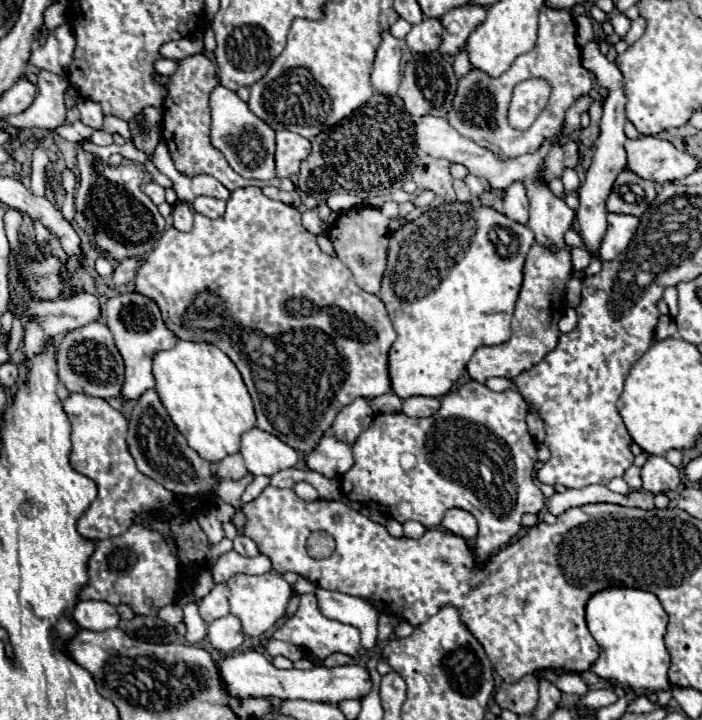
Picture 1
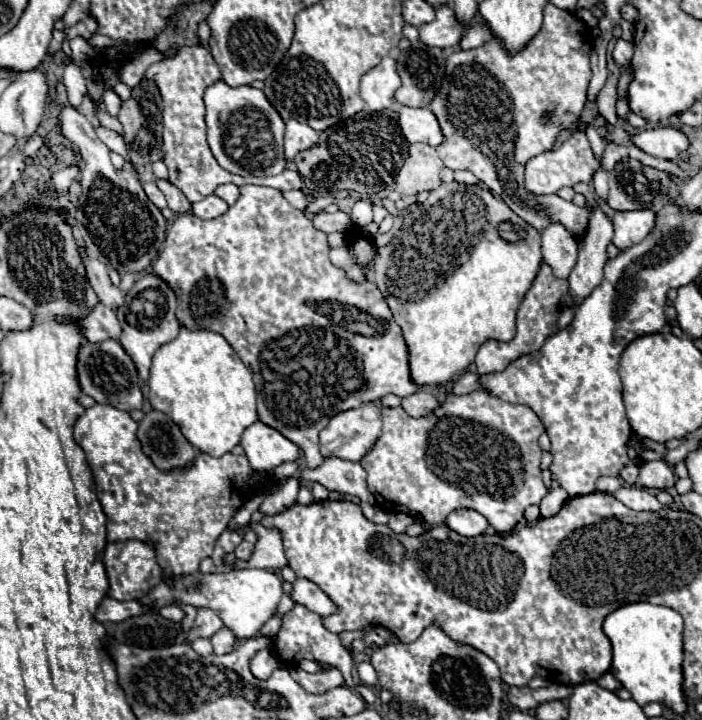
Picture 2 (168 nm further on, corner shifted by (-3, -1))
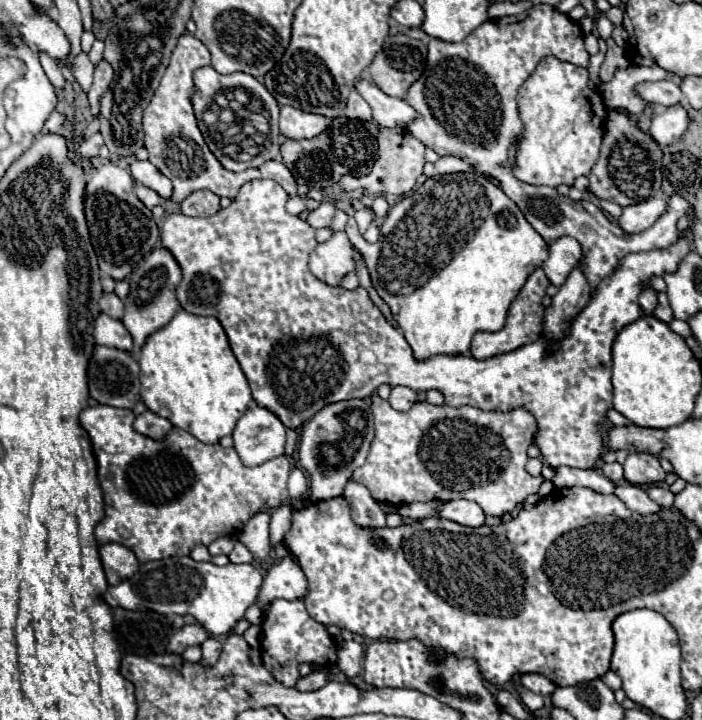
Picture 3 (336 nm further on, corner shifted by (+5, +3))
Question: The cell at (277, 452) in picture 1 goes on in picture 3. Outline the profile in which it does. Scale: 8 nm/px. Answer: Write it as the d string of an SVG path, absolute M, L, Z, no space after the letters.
M252 406L238 420L232 438L242 464L260 466L284 454L286 426L282 426L274 412L262 406Z

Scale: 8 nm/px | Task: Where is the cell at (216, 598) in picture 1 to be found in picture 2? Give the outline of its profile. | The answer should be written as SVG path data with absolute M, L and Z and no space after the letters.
M198 608L198 614L196 614L196 620L194 620L194 626L192 630L188 632L188 640L192 642L194 638L210 638L214 632L218 632L222 628L222 618L210 610L210 608Z

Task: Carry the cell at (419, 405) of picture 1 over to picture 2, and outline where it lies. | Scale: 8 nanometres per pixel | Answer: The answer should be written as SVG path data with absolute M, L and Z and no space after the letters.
M422 388L408 398L402 398L402 408L412 418L420 418L420 416L426 416L426 414L434 412L438 408L438 400L434 398L434 394L430 394L428 390Z

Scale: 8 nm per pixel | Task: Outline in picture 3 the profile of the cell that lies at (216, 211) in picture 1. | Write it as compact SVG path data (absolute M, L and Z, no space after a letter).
M198 190L184 198L180 208L186 216L212 216L220 210L220 198L210 190Z

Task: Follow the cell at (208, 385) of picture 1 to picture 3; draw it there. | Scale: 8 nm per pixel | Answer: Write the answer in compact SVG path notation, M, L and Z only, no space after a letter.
M178 310L174 318L152 332L140 350L140 396L156 414L168 418L206 444L230 436L240 416L250 408L248 380L230 350L226 332L214 316L196 316Z

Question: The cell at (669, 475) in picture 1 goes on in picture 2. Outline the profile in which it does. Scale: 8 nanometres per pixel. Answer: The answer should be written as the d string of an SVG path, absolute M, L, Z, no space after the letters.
M662 460L644 462L644 464L640 464L640 476L638 476L636 484L642 488L666 490L666 488L672 488L676 484L676 474L674 474L672 466L668 466Z

